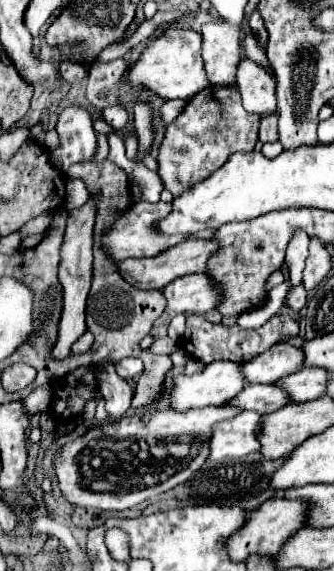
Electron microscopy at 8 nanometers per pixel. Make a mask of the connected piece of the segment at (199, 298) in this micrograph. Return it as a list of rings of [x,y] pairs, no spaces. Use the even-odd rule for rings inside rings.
[[[189,274],[173,280],[163,288],[167,296],[167,308],[153,324],[151,332],[143,338],[141,348],[149,348],[153,340],[167,336],[167,326],[171,318],[179,312],[205,314],[221,302],[221,286],[209,274]]]

